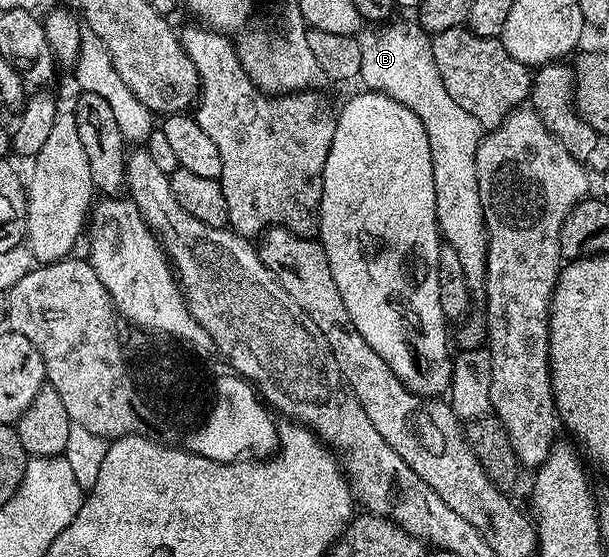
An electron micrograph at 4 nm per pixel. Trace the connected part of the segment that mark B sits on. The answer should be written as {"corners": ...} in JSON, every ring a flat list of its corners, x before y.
{"corners":[[416,22,386,25,390,24,366,28,357,35,360,44,358,78,367,91,388,96,420,116,432,152,438,233,445,245,456,248,471,291,481,291,486,280,486,225,476,180,476,152,484,137,483,128,476,116,464,112,464,108,448,96,448,88,444,88,444,80,440,80,440,68,436,68,432,56,431,35]]}

